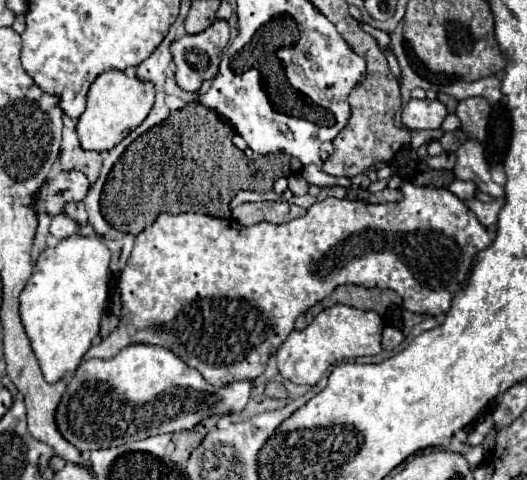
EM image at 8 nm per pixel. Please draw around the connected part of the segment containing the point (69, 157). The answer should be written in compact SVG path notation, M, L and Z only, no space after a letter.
M76 147L72 151L62 151L60 153L60 167L62 171L82 171L90 183L96 181L100 173L102 159L96 151L84 151L82 147Z

